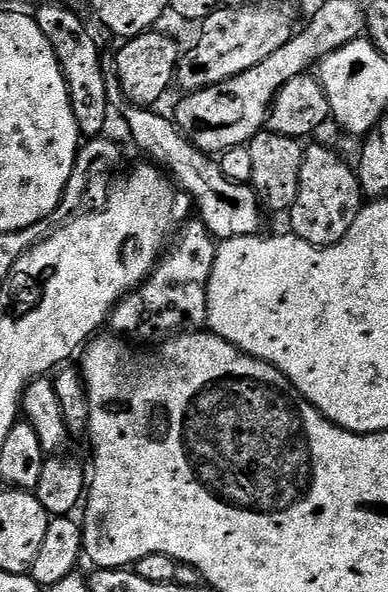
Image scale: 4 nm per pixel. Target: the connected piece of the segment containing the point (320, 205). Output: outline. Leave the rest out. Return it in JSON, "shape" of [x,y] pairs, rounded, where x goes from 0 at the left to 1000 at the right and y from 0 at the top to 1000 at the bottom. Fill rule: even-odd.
{"shape":[[[789,247],[781,279],[771,292],[771,326],[740,358],[745,377],[755,382],[747,383],[753,395],[814,417],[851,417],[897,394],[910,378],[910,365],[928,360],[933,348],[930,307],[920,302],[918,287],[902,277],[897,282],[848,248]]]}

